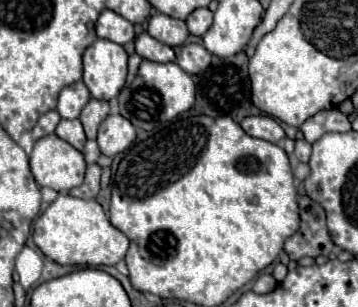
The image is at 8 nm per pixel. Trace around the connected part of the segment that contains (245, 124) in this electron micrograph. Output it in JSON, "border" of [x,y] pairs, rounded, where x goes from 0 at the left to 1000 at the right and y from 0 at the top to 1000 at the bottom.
{"border":[[[701,375],[701,381],[684,381],[673,394],[673,414],[701,446],[740,453],[740,459],[757,459],[757,466],[779,466],[796,446],[796,427],[785,420],[785,407],[763,381],[751,381],[751,375]]]}

